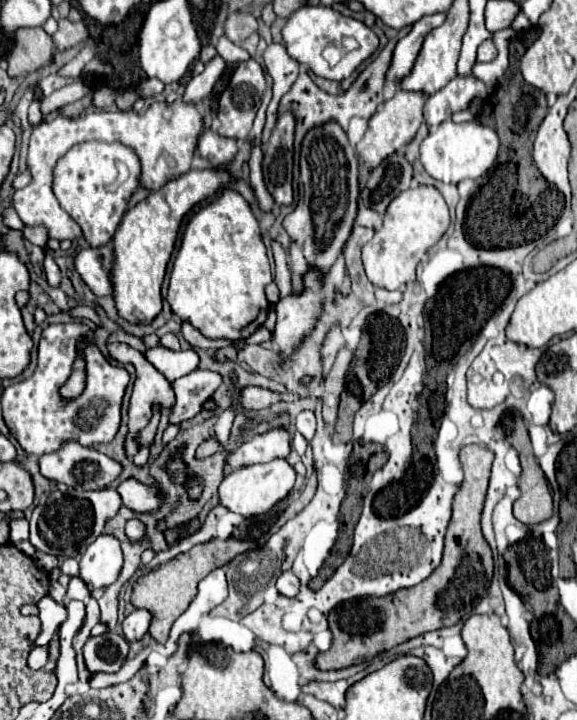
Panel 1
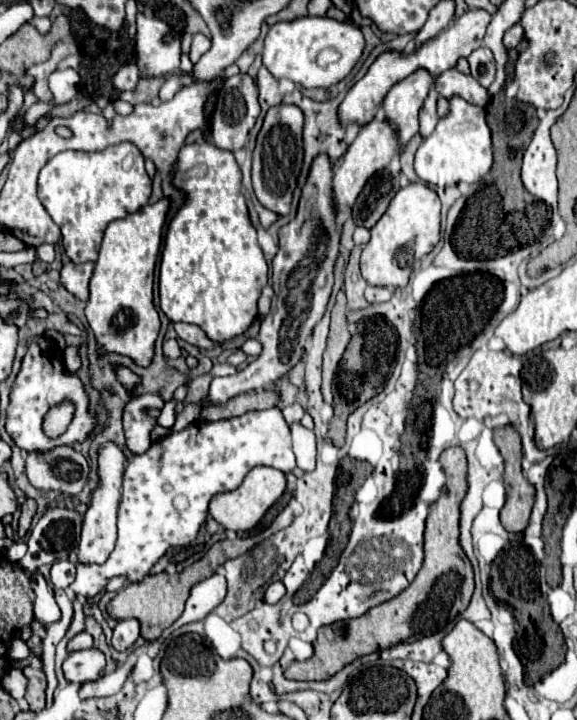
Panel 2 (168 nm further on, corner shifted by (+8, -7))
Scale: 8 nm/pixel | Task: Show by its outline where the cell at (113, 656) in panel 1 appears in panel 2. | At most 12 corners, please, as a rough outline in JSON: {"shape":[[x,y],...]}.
{"shape":[[95,647],[75,651],[63,663],[65,679],[95,681],[105,655]]}

